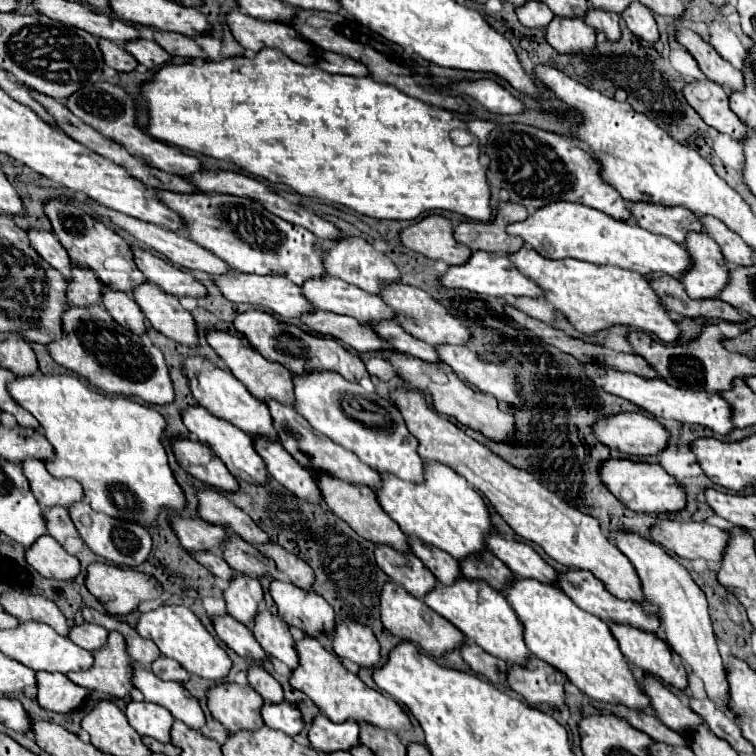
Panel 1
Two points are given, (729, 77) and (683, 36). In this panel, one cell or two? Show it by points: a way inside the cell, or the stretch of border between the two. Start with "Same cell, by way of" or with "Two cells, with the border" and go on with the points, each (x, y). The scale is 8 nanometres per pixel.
Same cell, by way of (705, 59)

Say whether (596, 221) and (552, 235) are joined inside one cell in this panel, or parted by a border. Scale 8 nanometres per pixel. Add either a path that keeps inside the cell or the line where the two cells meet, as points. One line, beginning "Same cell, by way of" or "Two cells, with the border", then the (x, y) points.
Same cell, by way of (562, 235)

